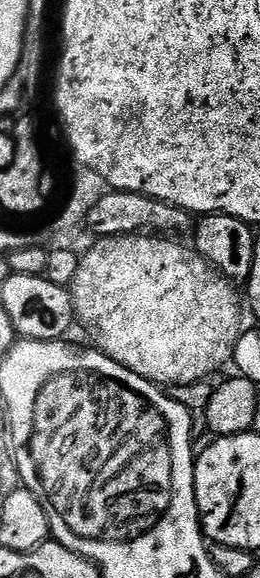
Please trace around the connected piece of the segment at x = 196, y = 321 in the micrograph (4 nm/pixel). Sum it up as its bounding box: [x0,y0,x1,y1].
[70,233,240,388]

